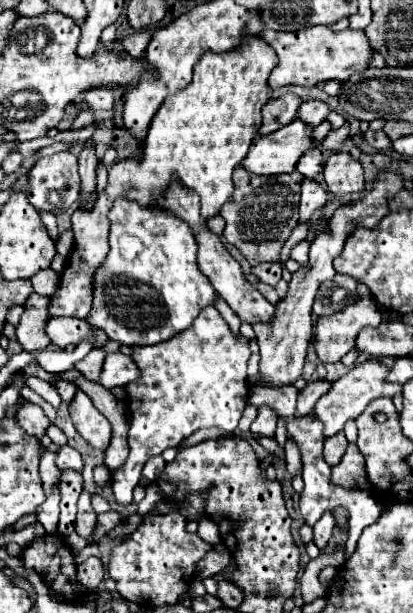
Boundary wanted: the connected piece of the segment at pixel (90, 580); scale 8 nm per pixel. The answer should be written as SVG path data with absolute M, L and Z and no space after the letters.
M89 557L85 563L77 567L77 575L79 575L79 583L83 585L83 589L93 591L105 577L103 561L99 557Z

